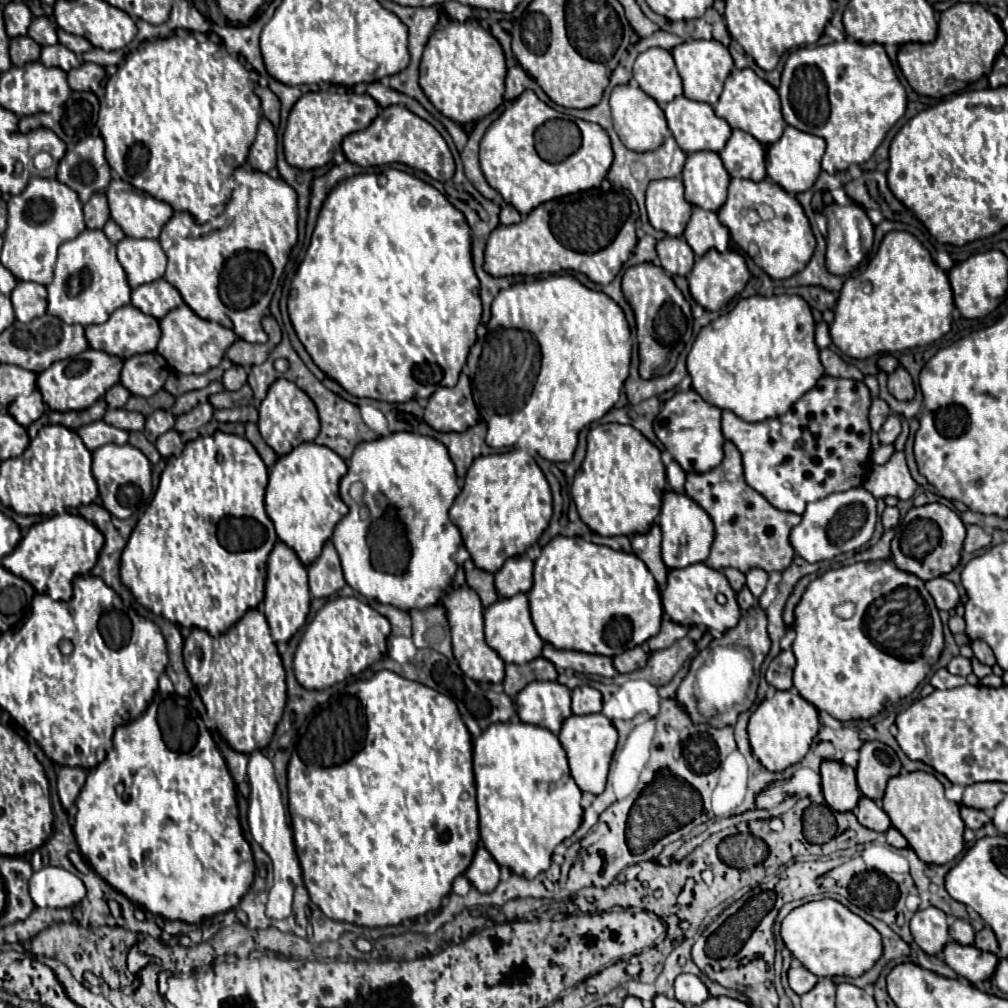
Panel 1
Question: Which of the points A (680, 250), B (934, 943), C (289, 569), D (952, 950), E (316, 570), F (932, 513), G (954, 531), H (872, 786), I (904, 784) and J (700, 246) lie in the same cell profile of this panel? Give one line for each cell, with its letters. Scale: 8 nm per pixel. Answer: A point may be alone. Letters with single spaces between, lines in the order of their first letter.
A
B
C
D
E
F G
H
I
J

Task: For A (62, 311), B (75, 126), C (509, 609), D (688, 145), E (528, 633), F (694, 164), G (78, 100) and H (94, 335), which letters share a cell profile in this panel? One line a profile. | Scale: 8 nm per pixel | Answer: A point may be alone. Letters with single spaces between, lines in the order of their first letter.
A
B G
C E
D
F
H

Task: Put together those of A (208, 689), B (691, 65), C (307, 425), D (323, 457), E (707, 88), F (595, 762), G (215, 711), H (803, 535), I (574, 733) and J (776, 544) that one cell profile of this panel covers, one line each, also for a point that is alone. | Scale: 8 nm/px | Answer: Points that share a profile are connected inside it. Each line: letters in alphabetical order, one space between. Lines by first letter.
A G
B E
C
D
F I
H
J

